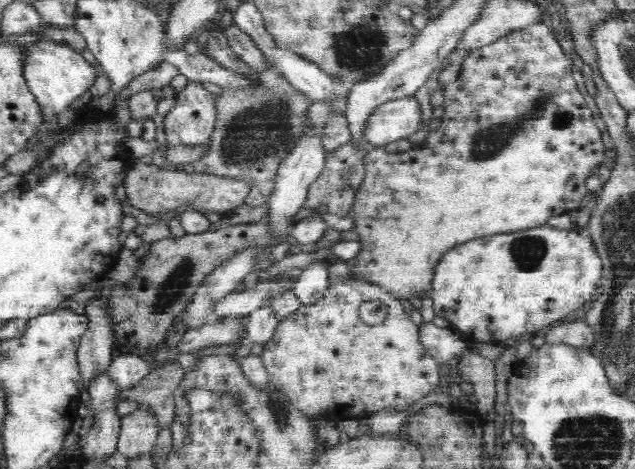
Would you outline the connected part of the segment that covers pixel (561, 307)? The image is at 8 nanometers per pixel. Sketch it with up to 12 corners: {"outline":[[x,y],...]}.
{"outline":[[545,223],[449,250],[435,315],[503,343],[587,304],[595,242]]}

